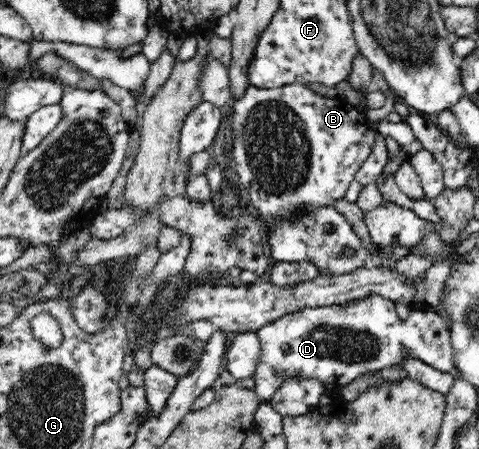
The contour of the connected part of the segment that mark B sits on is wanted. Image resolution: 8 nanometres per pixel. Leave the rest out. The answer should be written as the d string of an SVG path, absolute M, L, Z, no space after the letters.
M307 84L282 85L273 89L249 86L239 99L233 100L231 106L231 154L239 176L239 188L245 187L251 205L259 211L266 237L277 229L277 223L291 223L301 212L331 207L337 199L344 198L355 175L371 155L377 135L365 111L344 98L327 98L311 90Z

